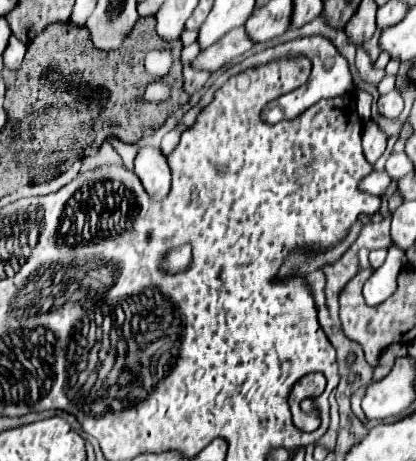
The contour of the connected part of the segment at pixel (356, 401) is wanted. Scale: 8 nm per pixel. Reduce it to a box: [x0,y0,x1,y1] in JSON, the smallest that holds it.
[351,388,367,423]

